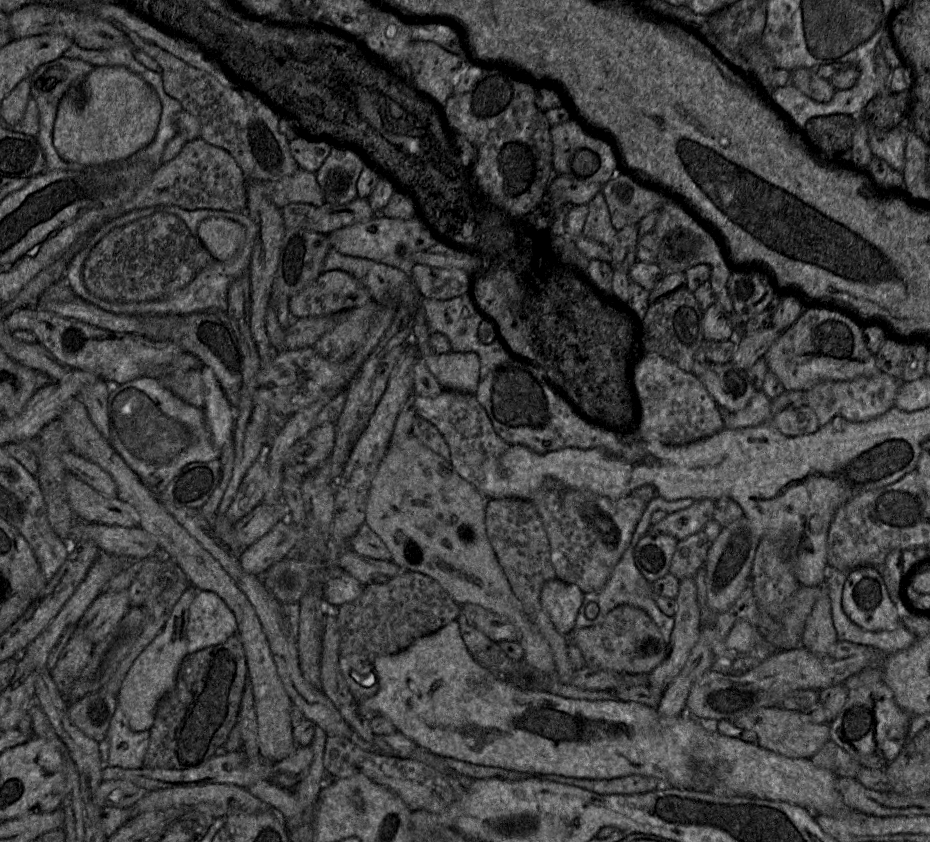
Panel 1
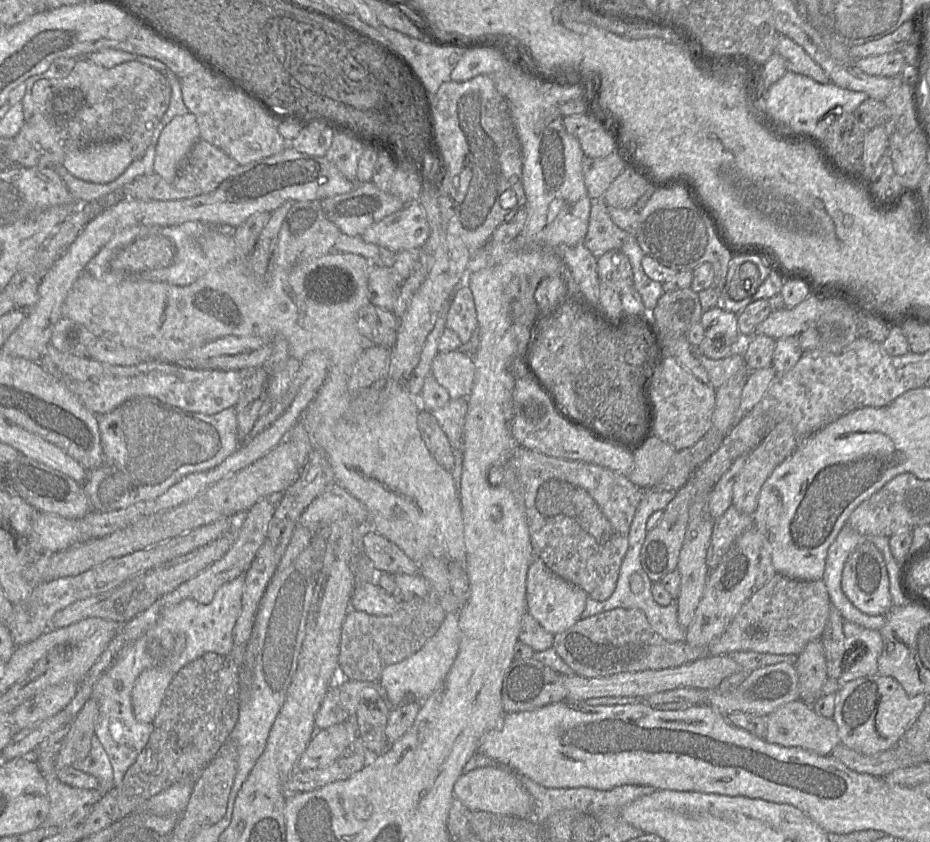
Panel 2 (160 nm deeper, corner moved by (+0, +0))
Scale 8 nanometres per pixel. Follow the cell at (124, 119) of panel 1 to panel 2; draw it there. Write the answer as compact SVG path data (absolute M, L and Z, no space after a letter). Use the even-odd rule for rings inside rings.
M113 140L69 151L63 166L78 179L104 184L118 178L134 161L130 144Z

